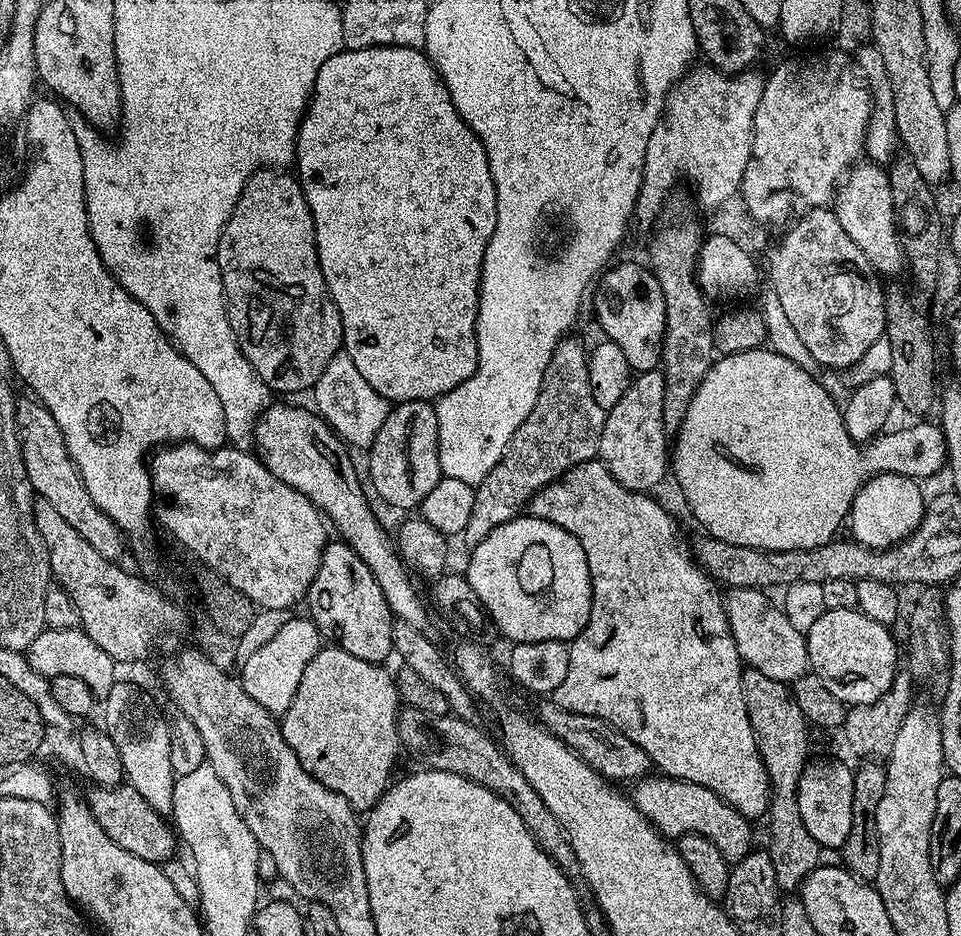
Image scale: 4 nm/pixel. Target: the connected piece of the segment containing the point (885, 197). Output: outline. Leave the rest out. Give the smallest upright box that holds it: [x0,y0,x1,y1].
[834,162,906,277]

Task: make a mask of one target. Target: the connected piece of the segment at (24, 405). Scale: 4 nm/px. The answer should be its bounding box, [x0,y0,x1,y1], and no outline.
[16,398,126,561]

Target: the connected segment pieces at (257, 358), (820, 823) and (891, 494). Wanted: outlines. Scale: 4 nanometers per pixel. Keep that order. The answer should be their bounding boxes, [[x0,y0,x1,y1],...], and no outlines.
[[216,170,344,393],[796,759,853,849],[850,472,926,550]]

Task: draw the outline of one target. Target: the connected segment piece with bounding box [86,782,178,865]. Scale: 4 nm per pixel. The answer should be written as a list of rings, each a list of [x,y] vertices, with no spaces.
[[[125,782],[119,784],[117,788],[100,788],[93,787],[92,793],[87,793],[86,799],[98,826],[106,830],[122,850],[130,850],[130,854],[135,854],[137,858],[142,858],[151,864],[163,865],[165,860],[173,859],[172,852],[178,848],[178,836],[174,831],[173,825],[138,790],[134,790],[132,785]]]

